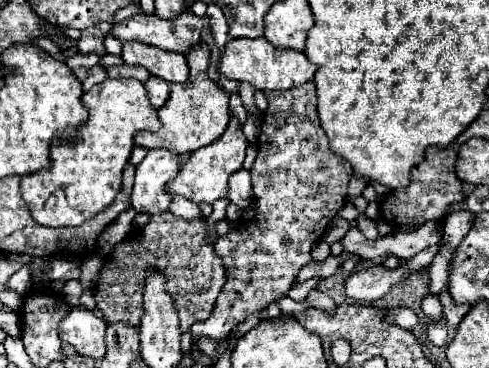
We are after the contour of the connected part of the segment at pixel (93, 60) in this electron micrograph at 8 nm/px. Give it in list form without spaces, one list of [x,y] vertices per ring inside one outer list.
[[[76,53],[74,57],[70,57],[68,61],[66,61],[66,65],[70,67],[70,69],[76,69],[76,67],[86,67],[86,69],[90,69],[90,67],[94,67],[96,63],[98,63],[98,55],[80,55],[80,53]]]

